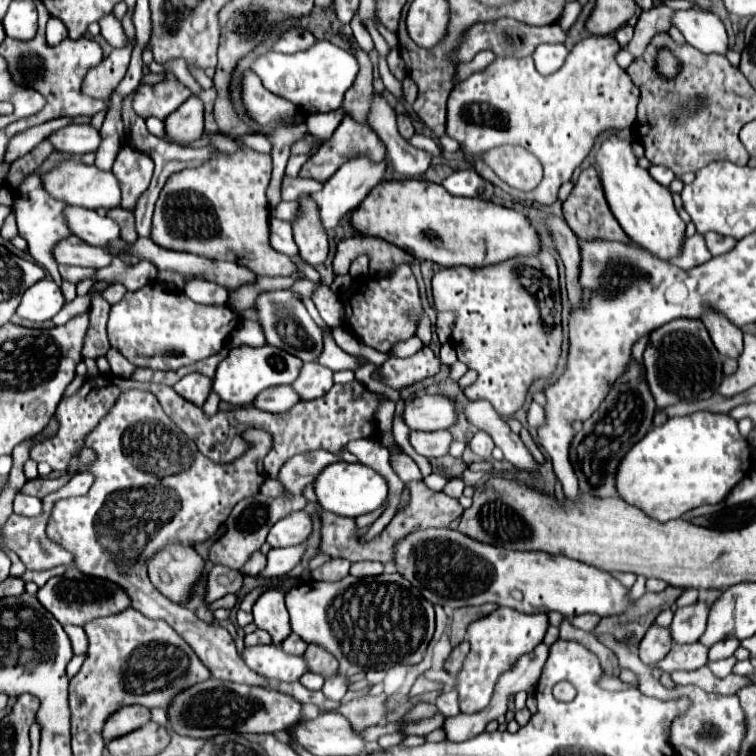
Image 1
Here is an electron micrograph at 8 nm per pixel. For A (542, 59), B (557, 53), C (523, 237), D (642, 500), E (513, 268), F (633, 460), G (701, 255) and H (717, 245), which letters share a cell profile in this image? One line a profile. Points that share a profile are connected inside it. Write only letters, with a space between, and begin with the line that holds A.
A B
C
D F
E
G
H

